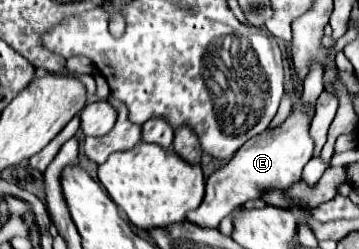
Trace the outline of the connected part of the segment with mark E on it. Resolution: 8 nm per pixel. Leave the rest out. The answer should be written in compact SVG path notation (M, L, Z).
M299 104L281 128L261 132L255 140L251 140L249 146L239 148L239 152L235 152L235 156L221 170L215 170L207 178L205 198L201 206L187 212L185 220L203 228L217 228L219 222L231 214L231 210L247 200L259 198L265 188L287 190L293 182L297 182L305 164L313 158L313 140L309 136L311 118L313 112Z

